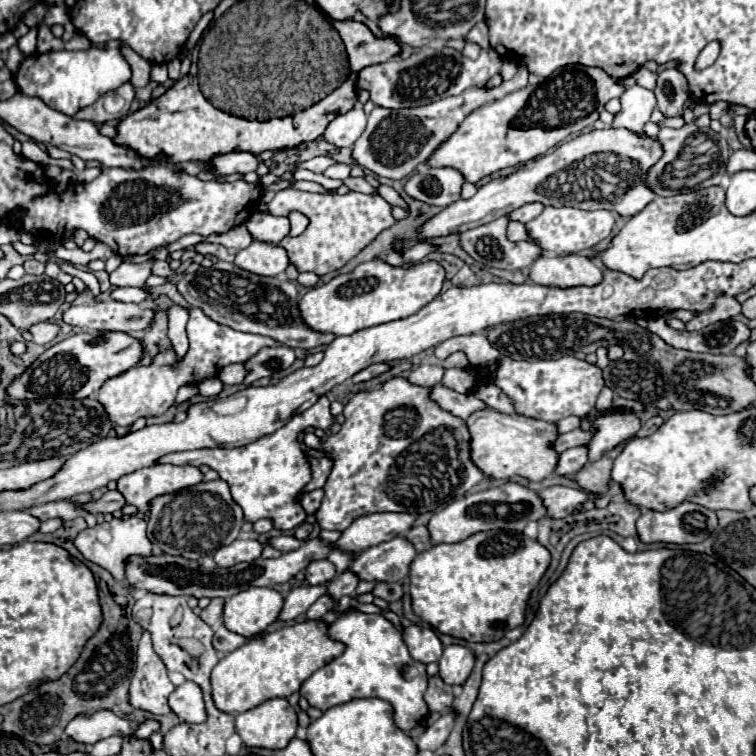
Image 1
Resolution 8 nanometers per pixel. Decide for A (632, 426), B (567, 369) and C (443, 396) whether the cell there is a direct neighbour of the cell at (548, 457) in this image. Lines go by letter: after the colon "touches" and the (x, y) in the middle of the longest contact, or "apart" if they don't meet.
A: apart
B: touches (534, 418)
C: touches (475, 411)

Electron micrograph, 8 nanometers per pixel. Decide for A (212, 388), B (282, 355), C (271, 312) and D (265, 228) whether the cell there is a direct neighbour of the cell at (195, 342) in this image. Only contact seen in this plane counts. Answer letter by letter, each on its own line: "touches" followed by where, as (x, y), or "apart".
A: touches (206, 378)
B: touches (260, 350)
C: touches (231, 327)
D: apart

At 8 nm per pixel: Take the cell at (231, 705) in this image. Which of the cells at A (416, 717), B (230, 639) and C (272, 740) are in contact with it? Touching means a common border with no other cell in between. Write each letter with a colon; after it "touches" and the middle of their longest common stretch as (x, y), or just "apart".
A: touches (329, 661)
B: touches (237, 647)
C: touches (260, 703)

